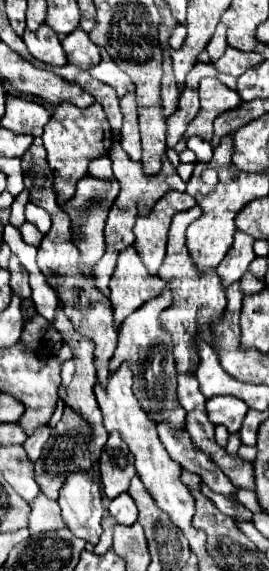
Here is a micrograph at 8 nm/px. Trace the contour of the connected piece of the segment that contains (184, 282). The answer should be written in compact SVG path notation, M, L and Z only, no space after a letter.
M196 204L194 208L188 208L172 218L172 226L168 232L168 252L166 252L164 264L158 270L158 276L162 276L164 280L170 282L170 290L172 290L172 298L174 298L172 304L162 312L162 324L172 334L174 360L176 360L178 372L196 370L198 354L194 350L194 336L200 334L206 342L210 342L210 338L212 338L210 324L218 322L218 318L226 306L224 288L222 288L220 276L216 274L216 268L212 268L208 272L200 272L198 266L192 262L192 256L188 254L188 248L186 248L186 228L200 214L202 214L202 210Z

